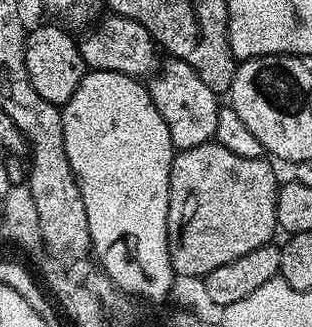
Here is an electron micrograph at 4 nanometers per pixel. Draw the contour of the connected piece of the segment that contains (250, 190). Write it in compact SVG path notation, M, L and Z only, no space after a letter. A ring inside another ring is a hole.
M215 141L204 143L203 145L195 145L195 149L187 149L186 151L177 151L173 157L173 164L169 170L169 204L167 205L167 237L169 238L169 256L171 257L171 265L173 266L173 274L186 275L187 277L204 277L207 273L211 273L211 269L219 269L219 265L227 265L227 261L235 261L235 257L243 257L243 253L251 253L255 249L259 249L264 243L270 242L274 237L273 234L278 234L277 226L277 188L279 186L279 175L273 172L274 164L268 158L262 157L239 157L236 153L231 153L231 149L223 149L223 145L219 145Z

